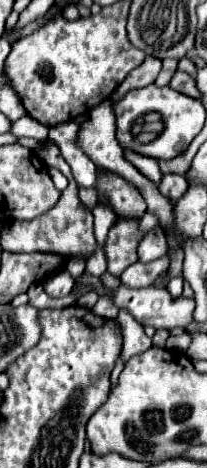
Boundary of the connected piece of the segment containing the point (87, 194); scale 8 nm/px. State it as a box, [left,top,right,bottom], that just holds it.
[79,187,97,211]

